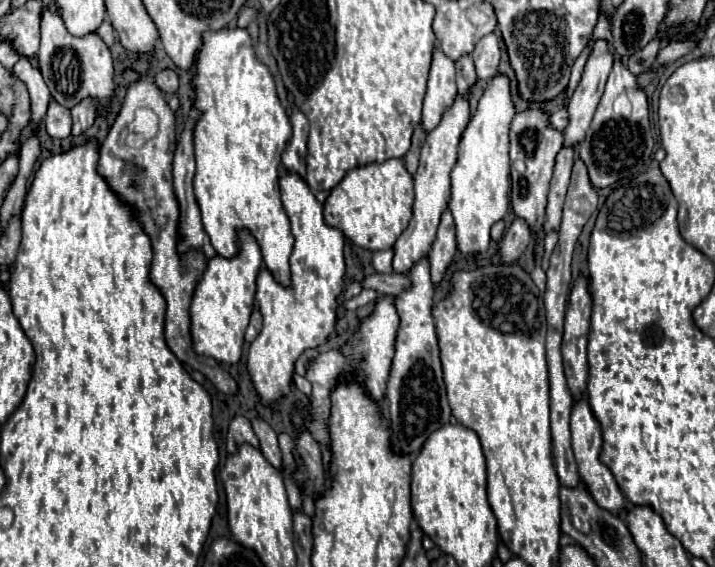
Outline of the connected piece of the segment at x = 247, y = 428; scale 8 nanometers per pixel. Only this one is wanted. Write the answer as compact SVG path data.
M235 416L227 430L227 452L235 452L239 444L251 444L259 448L259 440L251 428L251 422L245 416Z

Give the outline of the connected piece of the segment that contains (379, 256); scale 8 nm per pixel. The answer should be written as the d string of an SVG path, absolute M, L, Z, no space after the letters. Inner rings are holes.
M389 248L389 250L379 250L379 252L373 254L373 266L375 266L375 270L381 272L381 274L391 274L391 272L393 272L391 262L393 262L393 248Z

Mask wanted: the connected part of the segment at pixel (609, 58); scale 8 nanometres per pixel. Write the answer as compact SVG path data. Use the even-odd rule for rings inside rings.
M595 40L583 76L567 104L569 126L563 130L565 144L577 146L585 138L593 112L599 104L599 98L603 96L605 80L611 72L611 66L613 66L613 54L609 52L607 40Z

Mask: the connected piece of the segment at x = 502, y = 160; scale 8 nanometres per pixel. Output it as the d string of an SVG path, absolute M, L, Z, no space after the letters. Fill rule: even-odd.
M495 74L477 110L465 126L459 142L459 160L451 170L449 210L455 218L457 246L463 254L477 254L489 248L491 226L507 214L509 208L509 128L515 116L511 82L505 74Z

